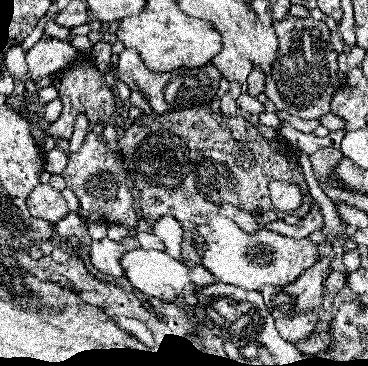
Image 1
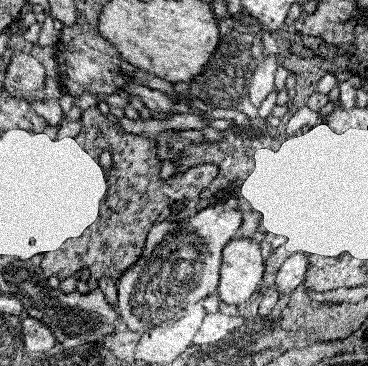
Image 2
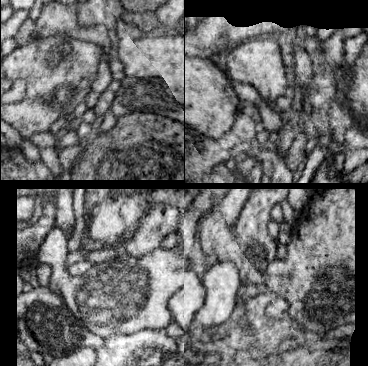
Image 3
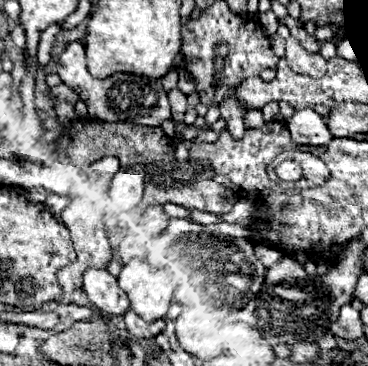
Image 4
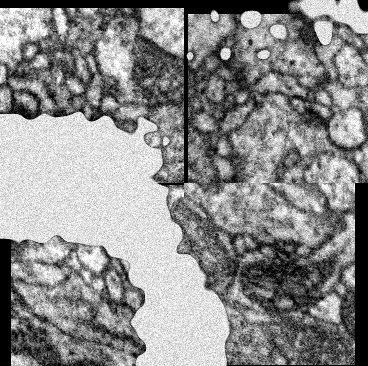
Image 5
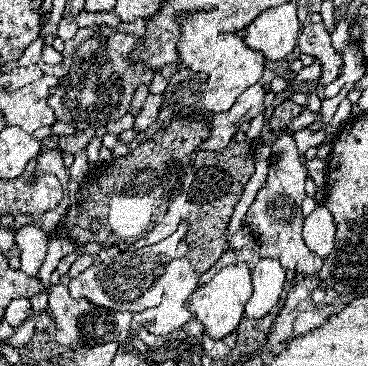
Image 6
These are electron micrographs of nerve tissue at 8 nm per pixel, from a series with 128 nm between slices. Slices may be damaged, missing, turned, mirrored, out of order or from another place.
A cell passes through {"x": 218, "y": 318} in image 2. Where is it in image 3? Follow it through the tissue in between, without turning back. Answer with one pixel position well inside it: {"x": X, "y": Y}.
{"x": 142, "y": 361}

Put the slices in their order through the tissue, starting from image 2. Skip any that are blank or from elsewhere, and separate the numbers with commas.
2, 5, 4, 3, 6, 1

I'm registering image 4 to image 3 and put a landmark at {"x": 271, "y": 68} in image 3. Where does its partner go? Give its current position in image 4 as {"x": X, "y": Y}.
{"x": 28, "y": 6}

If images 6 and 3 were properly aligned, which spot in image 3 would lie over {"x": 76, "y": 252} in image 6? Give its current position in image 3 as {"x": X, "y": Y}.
{"x": 49, "y": 265}

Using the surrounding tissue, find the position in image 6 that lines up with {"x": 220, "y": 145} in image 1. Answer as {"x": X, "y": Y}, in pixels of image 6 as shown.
{"x": 152, "y": 152}

